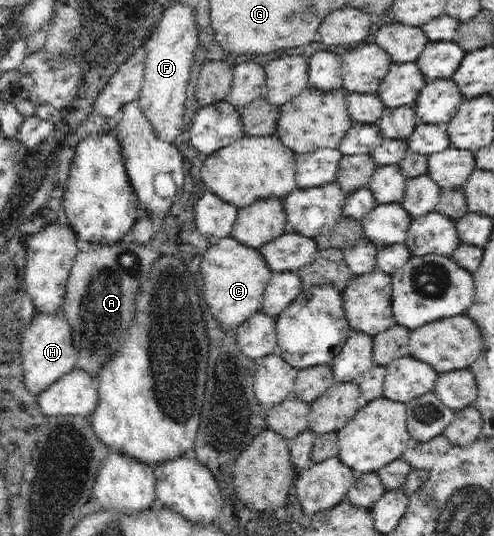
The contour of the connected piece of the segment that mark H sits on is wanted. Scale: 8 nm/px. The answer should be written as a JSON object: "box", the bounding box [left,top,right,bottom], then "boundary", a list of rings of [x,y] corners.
{"box":[21,311,78,395],"boundary":[[[61,311],[49,315],[35,315],[32,324],[24,330],[21,339],[23,383],[27,391],[40,395],[46,388],[74,369],[78,352],[74,351],[74,340],[70,325]]]}

